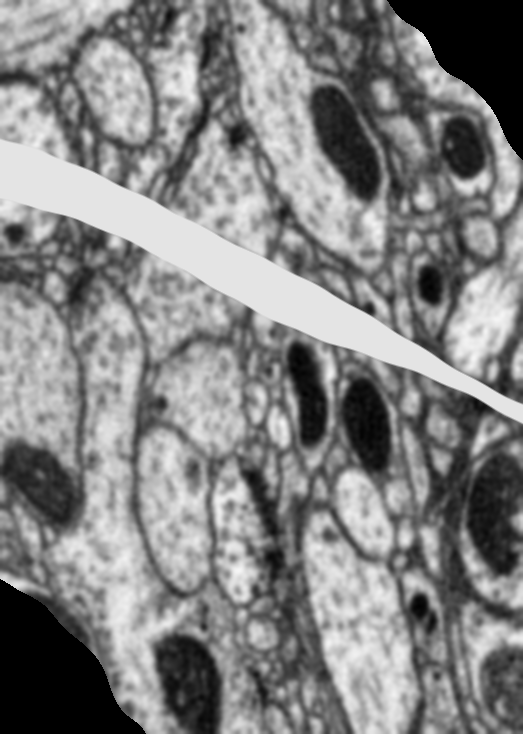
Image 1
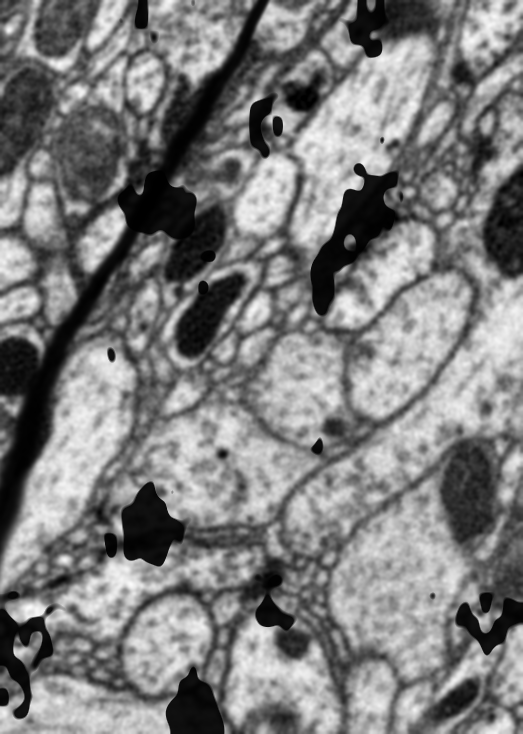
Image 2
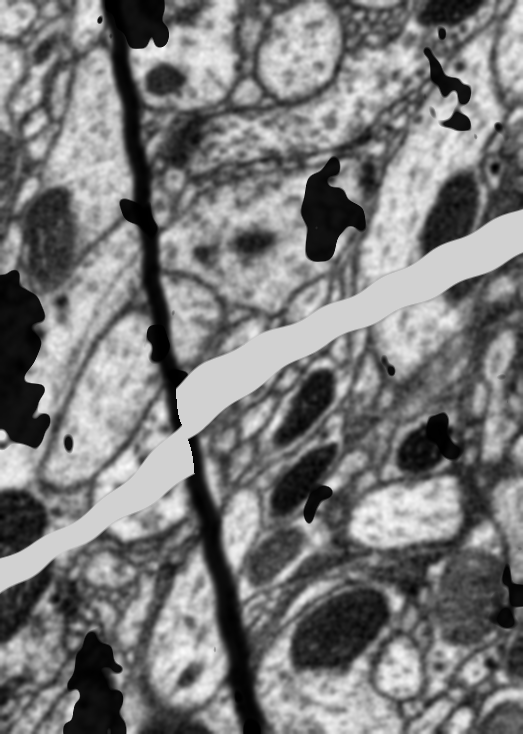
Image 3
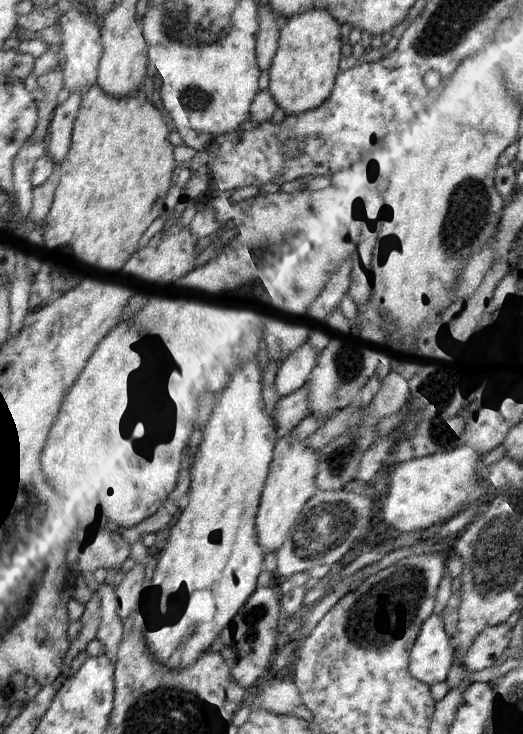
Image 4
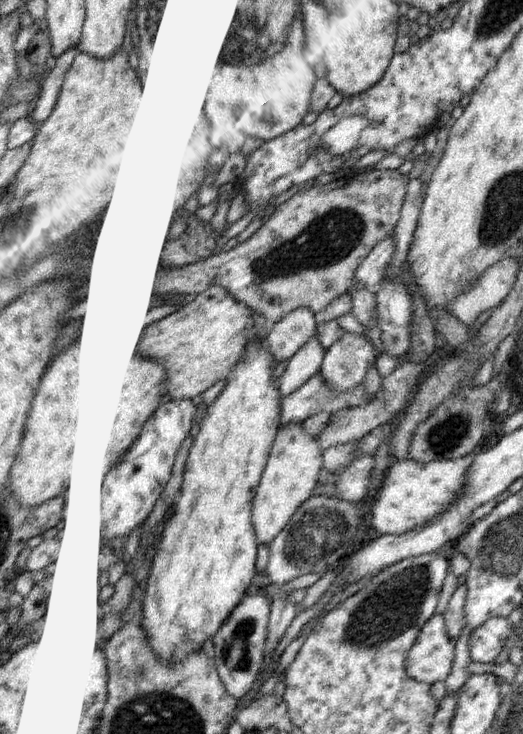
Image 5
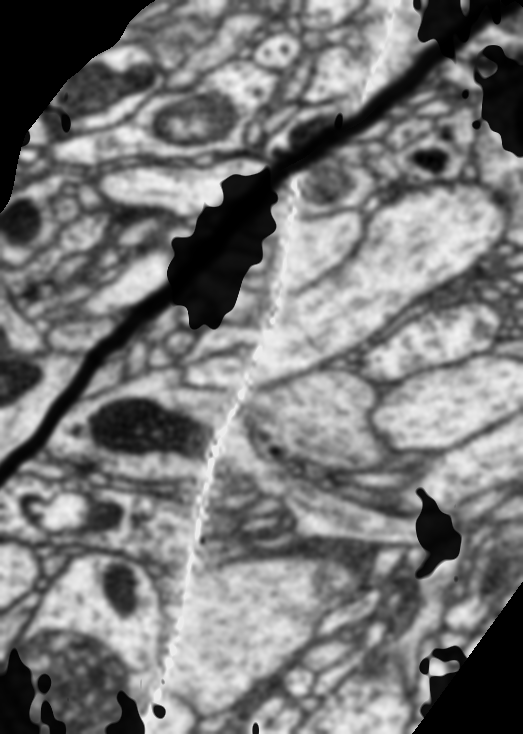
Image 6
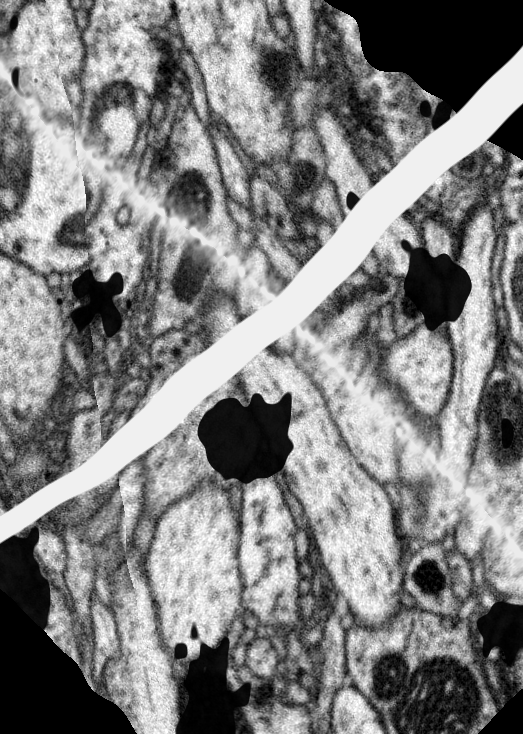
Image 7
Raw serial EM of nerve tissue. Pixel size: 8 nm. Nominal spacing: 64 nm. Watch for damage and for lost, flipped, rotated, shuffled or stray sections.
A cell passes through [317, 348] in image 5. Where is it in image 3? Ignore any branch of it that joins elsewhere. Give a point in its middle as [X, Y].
[254, 420]

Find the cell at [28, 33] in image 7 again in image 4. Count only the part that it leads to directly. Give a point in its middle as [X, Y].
[308, 60]

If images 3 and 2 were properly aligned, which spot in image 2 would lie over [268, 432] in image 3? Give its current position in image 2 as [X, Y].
[233, 302]

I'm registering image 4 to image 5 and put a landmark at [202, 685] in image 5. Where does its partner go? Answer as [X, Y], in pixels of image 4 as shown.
[209, 669]

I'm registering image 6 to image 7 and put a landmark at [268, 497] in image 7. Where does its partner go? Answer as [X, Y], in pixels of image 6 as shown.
[394, 351]

